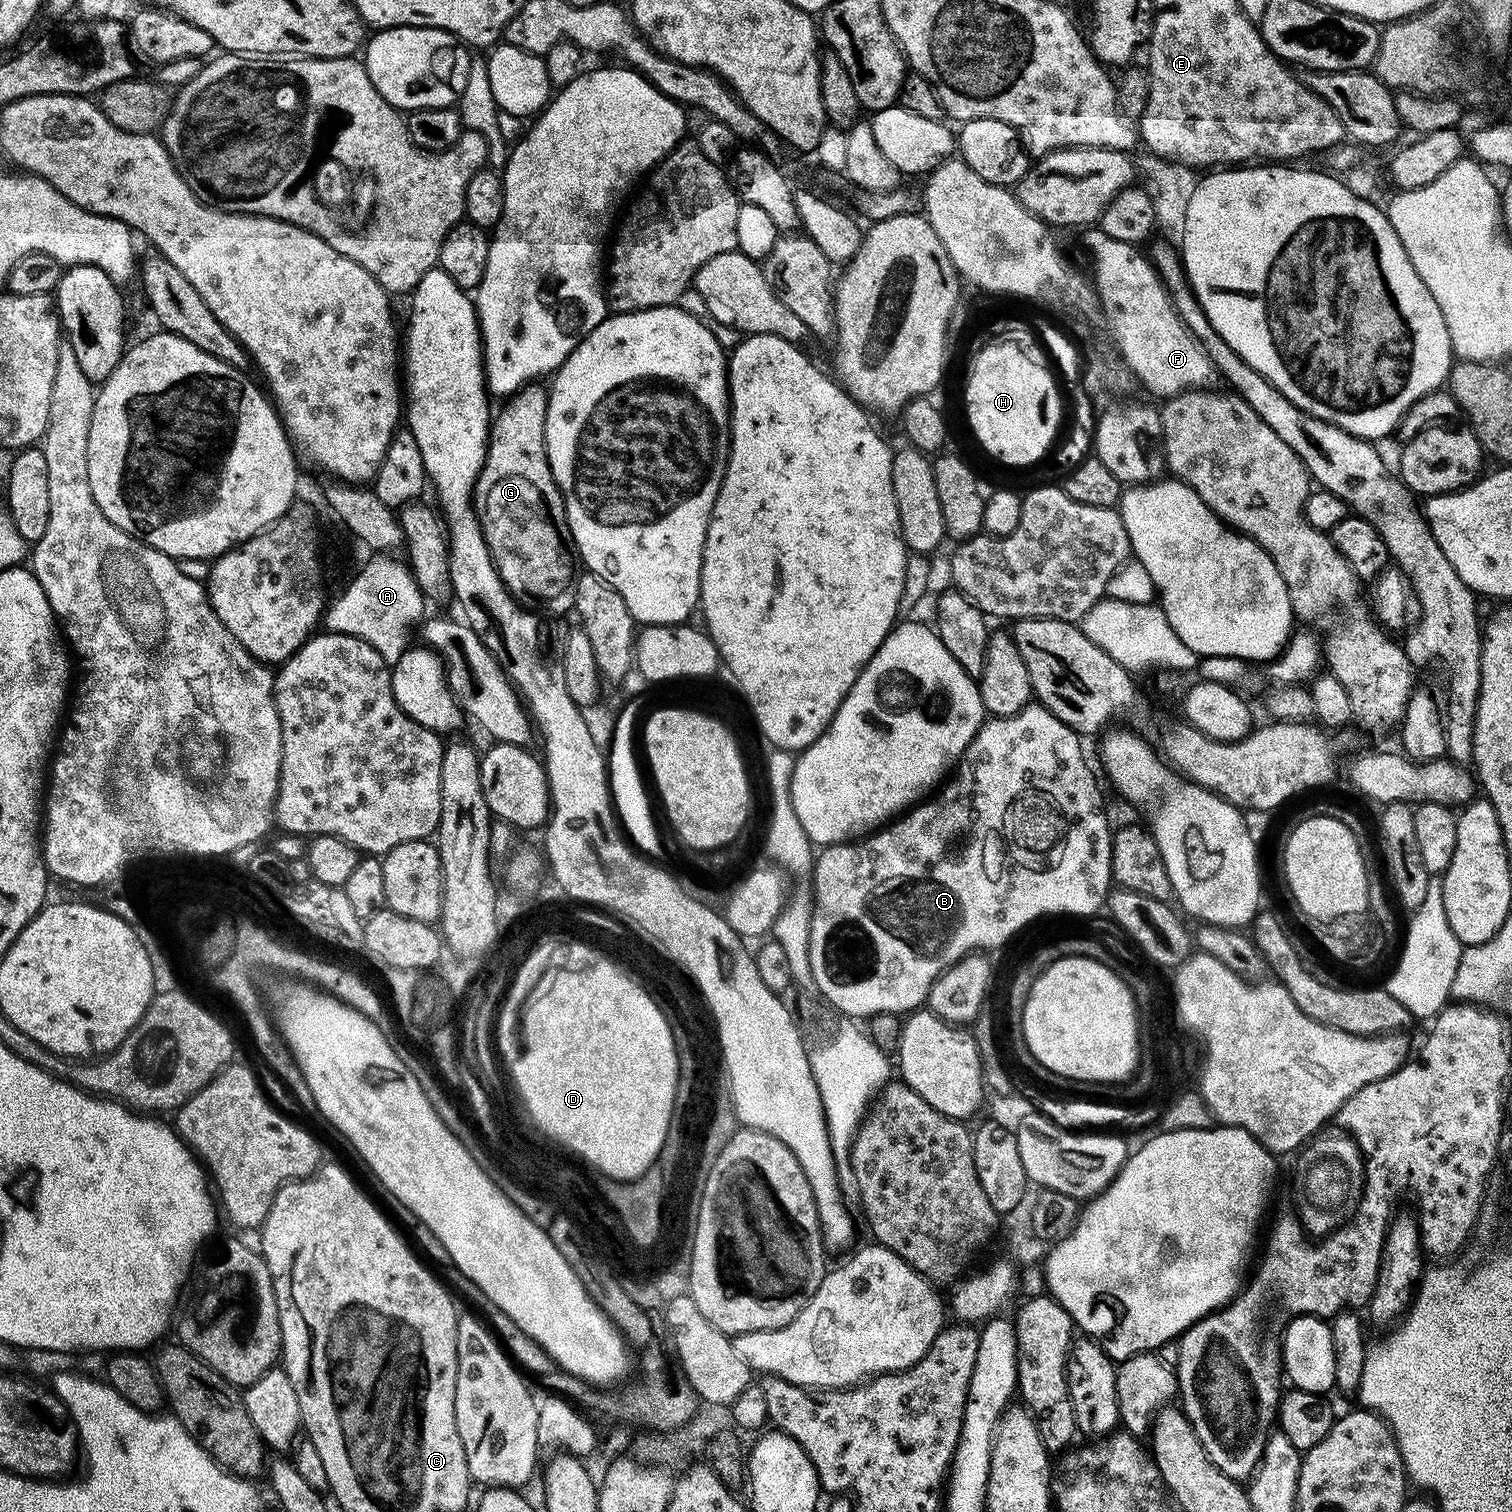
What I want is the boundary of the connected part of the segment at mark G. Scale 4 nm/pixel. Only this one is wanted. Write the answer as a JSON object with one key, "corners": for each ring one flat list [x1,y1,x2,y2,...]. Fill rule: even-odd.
{"corners":[[525,386,515,393,507,401,508,404,500,413,495,413,494,419,490,424,490,435,488,438,488,453,484,459,482,470,476,479,476,490,474,493,474,507,476,517,480,523,480,529,484,531,484,541,492,555,492,561,495,562,496,568,500,571,500,577,504,579,504,586,509,592,518,594,521,591,540,593,541,596,553,596,564,588,568,581,569,573,572,572,572,553,571,550,576,547,574,534,568,525,568,515,564,505,564,495,560,493,559,486,556,485,556,479,552,473,552,467,548,461,548,451,546,450,546,410,548,409,548,392,545,389,536,388,540,386]]}

